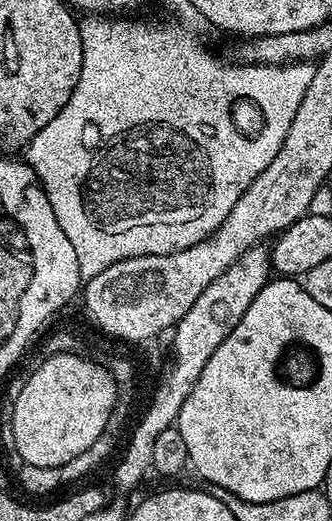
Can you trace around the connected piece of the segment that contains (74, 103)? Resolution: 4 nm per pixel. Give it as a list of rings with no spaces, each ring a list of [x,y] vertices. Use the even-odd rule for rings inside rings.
[[[88,16],[80,22],[80,35],[82,36],[82,72],[78,76],[78,84],[74,88],[74,92],[70,92],[70,100],[66,100],[66,104],[58,112],[58,116],[54,116],[54,120],[50,120],[50,124],[46,124],[46,128],[42,128],[34,135],[31,142],[26,147],[26,161],[32,170],[36,173],[36,179],[40,181],[41,188],[46,192],[46,196],[50,200],[50,208],[54,210],[54,216],[58,220],[58,224],[62,228],[62,232],[66,232],[66,236],[70,236],[70,244],[74,244],[74,256],[78,256],[78,268],[80,269],[81,279],[87,280],[98,276],[102,272],[106,272],[106,268],[110,268],[112,264],[118,264],[120,260],[134,258],[136,256],[150,256],[151,254],[174,254],[179,250],[186,250],[203,242],[209,234],[214,233],[216,229],[230,216],[230,212],[244,192],[248,185],[258,177],[261,172],[270,164],[270,160],[274,160],[274,156],[278,156],[278,148],[282,148],[282,140],[286,140],[286,132],[290,132],[290,124],[294,120],[294,112],[298,112],[298,104],[302,104],[302,96],[306,96],[306,88],[310,84],[310,76],[314,76],[314,65],[312,64],[289,64],[284,66],[267,66],[261,64],[247,64],[248,66],[235,66],[232,62],[223,62],[216,54],[211,54],[206,47],[200,43],[200,38],[188,26],[183,26],[180,22],[143,22],[142,19],[136,18],[140,16]],[[239,98],[249,98],[250,101],[256,102],[258,109],[264,113],[264,127],[260,130],[257,138],[247,138],[244,134],[236,131],[236,126],[232,123],[232,105]]]

